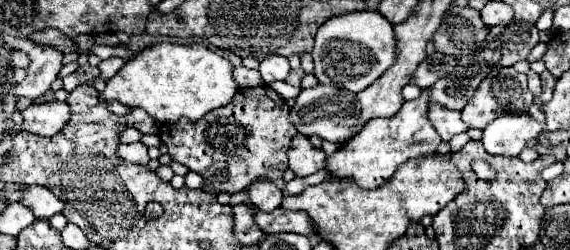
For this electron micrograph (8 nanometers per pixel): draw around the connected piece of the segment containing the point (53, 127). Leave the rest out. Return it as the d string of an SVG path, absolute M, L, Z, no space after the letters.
M60 100L46 102L46 104L32 104L22 112L22 116L24 116L22 128L26 132L38 136L54 136L70 120L70 106Z

